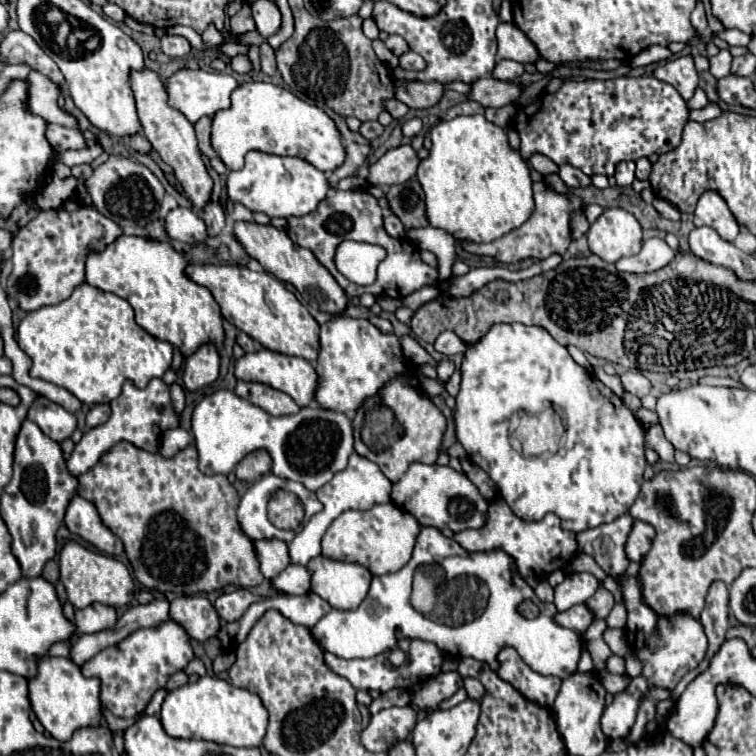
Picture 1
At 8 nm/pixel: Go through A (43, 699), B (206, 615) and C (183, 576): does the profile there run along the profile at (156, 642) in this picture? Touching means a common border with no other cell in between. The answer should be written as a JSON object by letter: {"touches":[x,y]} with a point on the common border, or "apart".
{"A":{"touches":[97,679]},"B":{"touches":[182,626]},"C":"apart"}

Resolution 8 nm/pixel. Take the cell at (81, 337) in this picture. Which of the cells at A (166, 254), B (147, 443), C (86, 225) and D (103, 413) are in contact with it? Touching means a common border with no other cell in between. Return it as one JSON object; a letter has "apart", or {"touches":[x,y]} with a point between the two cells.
{"A":{"touches":[133,312]},"B":{"touches":[135,385]},"C":{"touches":[59,302]},"D":{"touches":[99,403]}}

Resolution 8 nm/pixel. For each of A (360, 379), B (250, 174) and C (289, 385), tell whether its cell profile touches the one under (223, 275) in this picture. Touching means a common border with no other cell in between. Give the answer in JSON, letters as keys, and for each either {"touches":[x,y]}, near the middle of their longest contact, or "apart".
{"A":{"touches":[319,343]},"B":"apart","C":{"touches":[289,355]}}

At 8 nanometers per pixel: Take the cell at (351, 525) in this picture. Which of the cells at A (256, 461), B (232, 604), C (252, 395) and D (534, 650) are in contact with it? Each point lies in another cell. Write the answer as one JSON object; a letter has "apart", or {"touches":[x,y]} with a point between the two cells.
{"A":"apart","B":"apart","C":"apart","D":{"touches":[408,559]}}

